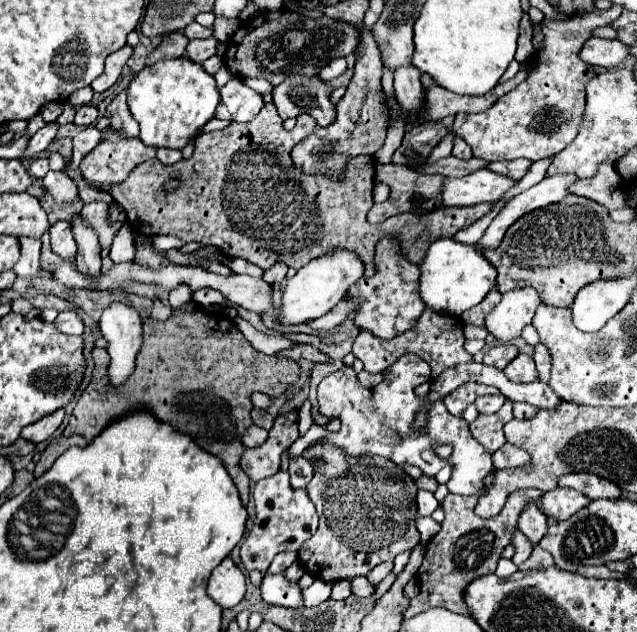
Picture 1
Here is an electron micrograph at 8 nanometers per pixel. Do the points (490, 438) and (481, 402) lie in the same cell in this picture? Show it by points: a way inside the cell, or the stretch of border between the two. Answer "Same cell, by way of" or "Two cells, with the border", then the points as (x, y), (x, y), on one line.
Two cells, with the border (479, 413), (497, 413), (502, 408), (502, 405), (504, 405), (507, 398)

